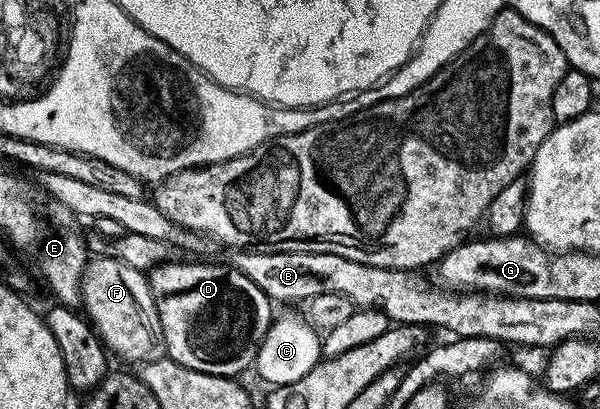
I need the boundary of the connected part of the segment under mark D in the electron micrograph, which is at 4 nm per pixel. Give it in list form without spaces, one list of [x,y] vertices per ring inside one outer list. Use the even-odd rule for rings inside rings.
[[[166,261],[160,263],[159,266],[148,272],[149,288],[151,289],[151,297],[155,301],[155,309],[159,313],[159,321],[161,322],[161,338],[163,340],[163,351],[168,358],[173,359],[179,365],[183,365],[187,369],[195,369],[199,373],[211,373],[212,375],[228,375],[230,377],[240,376],[240,371],[245,371],[254,366],[257,362],[257,354],[261,348],[263,337],[269,331],[269,327],[273,324],[275,318],[274,304],[263,293],[263,289],[259,289],[257,285],[242,271],[237,270],[236,266],[229,265],[224,267],[221,263],[173,263],[174,261]]]

